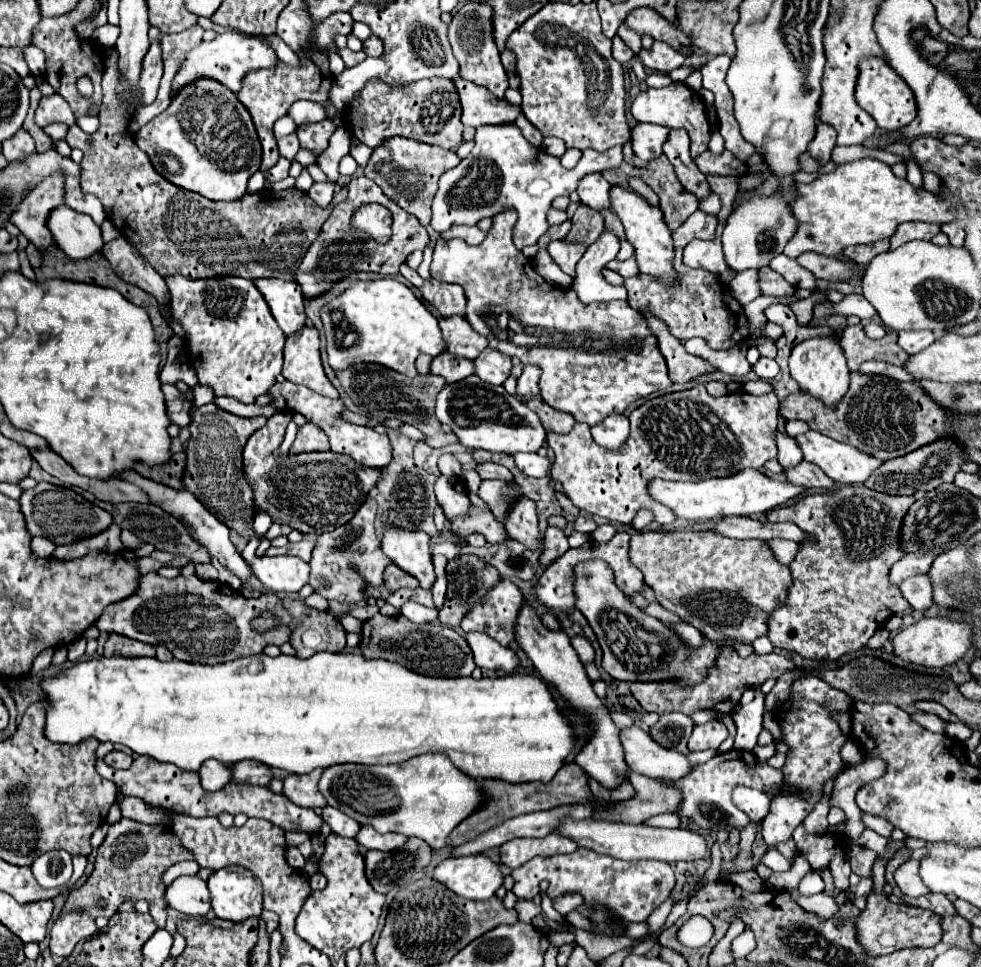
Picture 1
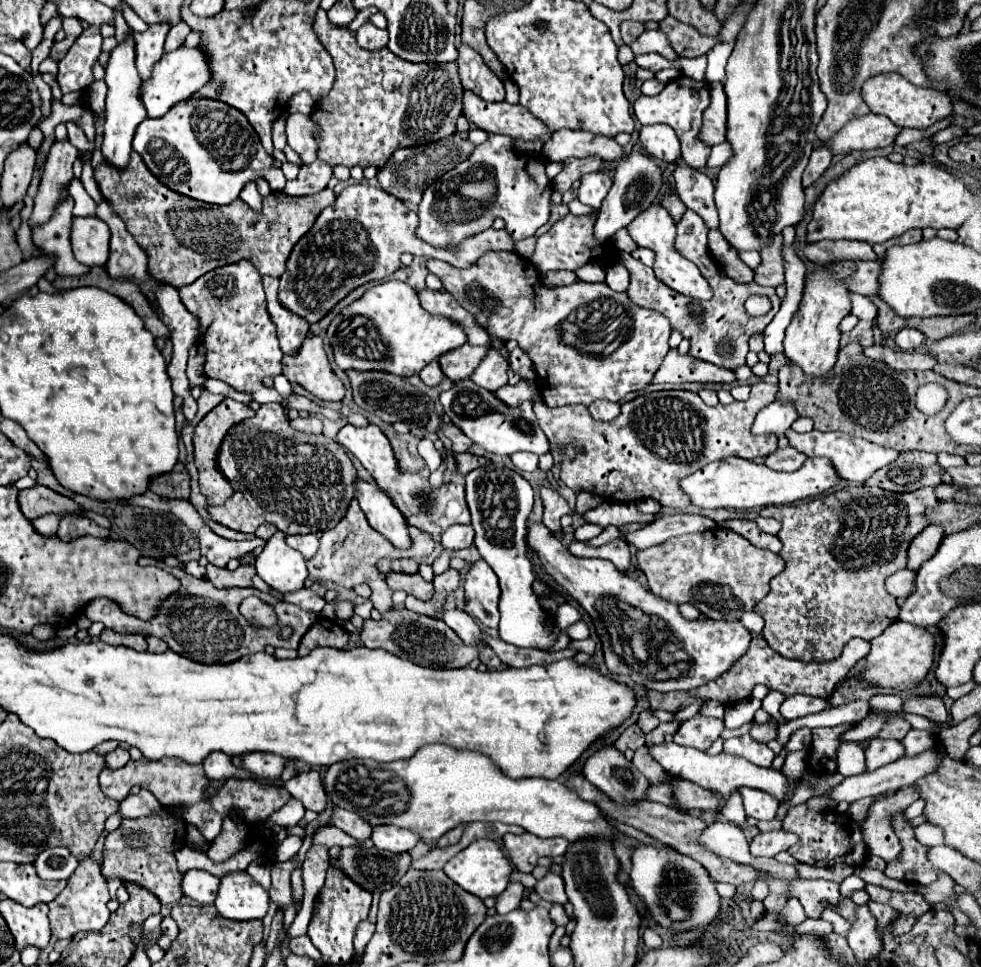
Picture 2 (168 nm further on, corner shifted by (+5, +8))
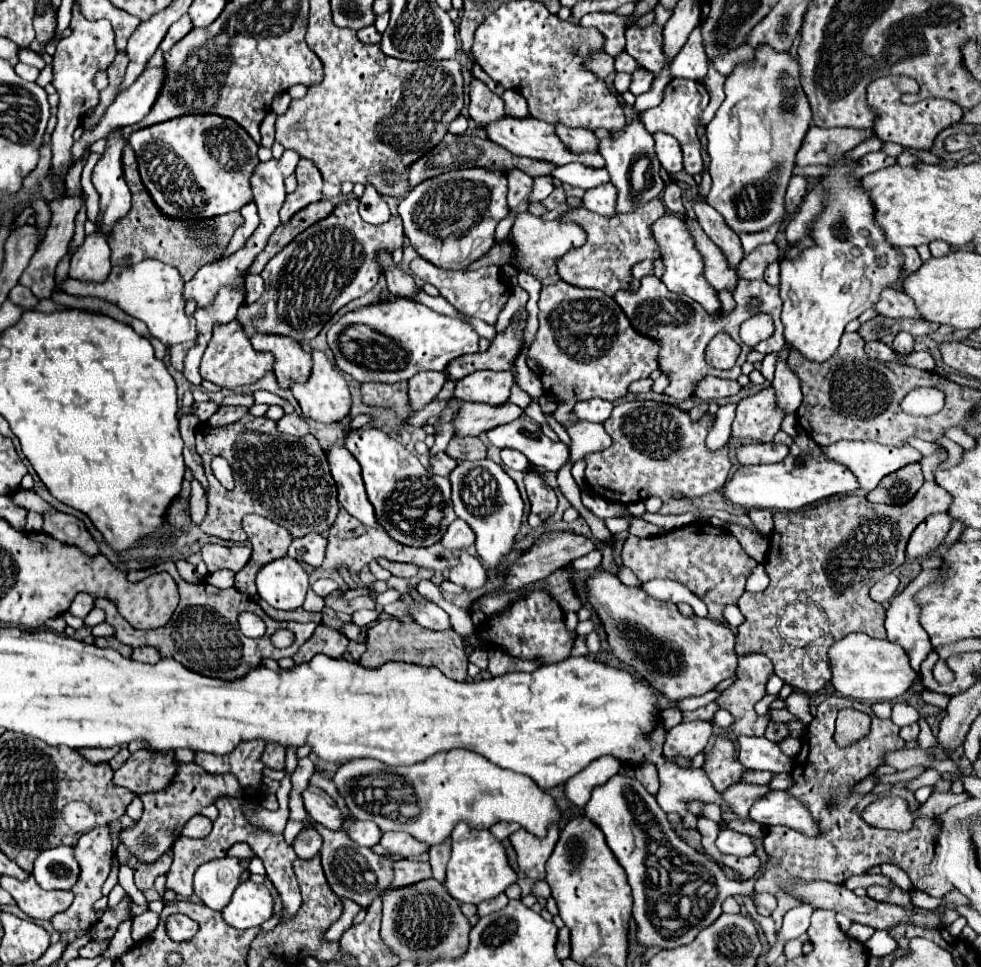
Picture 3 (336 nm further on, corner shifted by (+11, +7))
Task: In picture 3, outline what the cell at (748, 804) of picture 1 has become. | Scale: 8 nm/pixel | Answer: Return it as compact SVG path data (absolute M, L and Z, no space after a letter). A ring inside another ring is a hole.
M772 790L760 798L752 806L750 818L762 826L782 824L810 838L822 834L822 830L818 830L818 824L812 820L812 814L806 810L806 804L786 790Z

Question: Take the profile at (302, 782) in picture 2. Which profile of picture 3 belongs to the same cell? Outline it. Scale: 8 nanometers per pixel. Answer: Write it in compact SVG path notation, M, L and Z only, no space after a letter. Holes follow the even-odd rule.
M308 786L304 790L304 806L306 812L310 814L310 818L322 826L326 826L328 830L340 830L342 828L342 814L336 806L336 802L320 788L316 786Z

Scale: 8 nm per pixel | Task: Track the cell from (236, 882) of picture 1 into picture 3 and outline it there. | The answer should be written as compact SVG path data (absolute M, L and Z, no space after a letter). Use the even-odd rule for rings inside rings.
M244 882L234 890L234 896L230 904L222 910L224 920L238 928L238 930L248 930L248 928L260 928L266 920L270 920L274 914L274 898L270 890L264 884L254 884L254 882Z

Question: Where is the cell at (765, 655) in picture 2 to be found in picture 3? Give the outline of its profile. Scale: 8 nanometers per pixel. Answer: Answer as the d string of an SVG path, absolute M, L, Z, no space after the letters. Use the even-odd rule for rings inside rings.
M748 654L748 656L740 656L740 662L738 662L738 680L722 692L722 696L716 700L720 704L720 708L728 710L736 722L732 726L732 732L736 736L764 736L764 730L768 726L770 720L760 720L758 714L754 712L754 704L758 700L762 700L764 696L764 690L766 690L766 682L768 682L768 676L772 674L772 662L762 656L762 654Z

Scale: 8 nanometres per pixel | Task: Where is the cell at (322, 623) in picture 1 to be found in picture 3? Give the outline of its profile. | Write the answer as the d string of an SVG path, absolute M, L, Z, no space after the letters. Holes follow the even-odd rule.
M318 624L314 634L300 646L300 650L292 656L296 664L310 662L316 654L326 654L330 658L342 658L348 646L348 638L324 624Z

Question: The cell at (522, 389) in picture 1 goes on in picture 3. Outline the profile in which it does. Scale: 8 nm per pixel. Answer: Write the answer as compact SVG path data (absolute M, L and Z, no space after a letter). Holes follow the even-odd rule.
M466 402L460 406L456 418L454 418L454 434L460 438L466 436L480 436L482 432L492 430L494 426L508 424L516 418L520 418L522 410L506 402L504 406L488 406L488 404L476 404L476 402Z

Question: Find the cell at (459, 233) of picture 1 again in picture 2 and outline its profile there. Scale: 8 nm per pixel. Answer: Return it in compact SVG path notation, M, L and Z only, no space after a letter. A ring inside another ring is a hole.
M366 181L348 185L336 197L334 205L326 207L318 215L318 219L312 225L312 229L294 245L294 249L292 249L292 253L288 257L286 271L280 277L280 293L278 293L278 297L280 297L282 305L286 305L292 313L304 317L308 323L316 323L340 299L344 299L354 287L364 285L368 281L384 279L384 277L392 275L396 269L400 269L400 255L406 253L406 251L412 253L412 255L424 255L424 257L450 261L456 267L468 267L470 263L474 263L486 251L514 251L514 239L504 229L496 231L496 229L490 227L484 233L476 233L476 237L468 237L468 239L460 241L460 245L456 245L456 247L436 249L434 245L428 245L426 241L420 241L420 237L416 237L416 225L418 225L418 215L414 211L410 211L400 199L392 197L390 193L386 193L384 189L368 185Z

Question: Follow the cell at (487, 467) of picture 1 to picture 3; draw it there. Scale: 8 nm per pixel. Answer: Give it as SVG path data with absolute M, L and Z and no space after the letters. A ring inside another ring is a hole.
M438 452L434 456L430 456L430 466L432 466L432 472L438 474L438 476L448 476L454 468L456 468L456 460L450 458L446 452Z

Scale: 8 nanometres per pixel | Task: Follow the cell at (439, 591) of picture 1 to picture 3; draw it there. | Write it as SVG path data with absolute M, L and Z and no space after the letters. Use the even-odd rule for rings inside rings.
M460 518L456 522L452 522L448 526L448 532L444 534L442 538L442 544L452 550L452 552L458 552L458 550L466 550L474 544L474 532L470 530L470 526L466 526L466 522L462 522Z

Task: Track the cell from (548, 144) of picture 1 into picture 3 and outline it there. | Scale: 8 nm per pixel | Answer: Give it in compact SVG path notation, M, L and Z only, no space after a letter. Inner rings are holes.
M556 126L556 134L560 140L572 150L572 152L596 152L598 140L590 130L582 128L568 128L568 126Z

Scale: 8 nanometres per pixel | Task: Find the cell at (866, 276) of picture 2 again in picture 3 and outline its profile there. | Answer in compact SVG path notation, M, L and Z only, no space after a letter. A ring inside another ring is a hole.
M886 288L880 296L880 302L876 304L878 314L890 316L890 318L922 318L914 306L914 300L904 294L902 290Z

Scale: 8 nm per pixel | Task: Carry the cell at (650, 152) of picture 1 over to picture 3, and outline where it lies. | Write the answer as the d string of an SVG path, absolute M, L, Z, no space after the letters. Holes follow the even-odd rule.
M662 132L654 134L654 140L656 140L656 154L658 154L662 168L666 168L670 174L680 172L682 170L682 150L678 146L678 140Z

